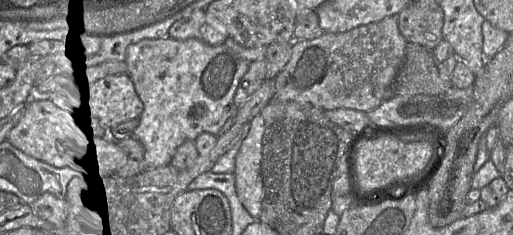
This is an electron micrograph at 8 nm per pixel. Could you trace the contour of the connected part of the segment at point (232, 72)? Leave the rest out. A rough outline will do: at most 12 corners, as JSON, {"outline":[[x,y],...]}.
{"outline":[[224,44],[126,49],[144,166],[217,135],[251,62]]}

